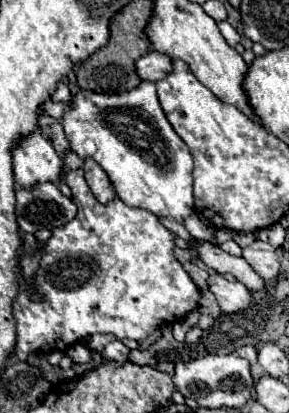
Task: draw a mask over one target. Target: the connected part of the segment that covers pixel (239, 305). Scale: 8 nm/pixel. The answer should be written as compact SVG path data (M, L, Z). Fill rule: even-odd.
M211 273L207 283L211 293L217 297L217 303L223 309L223 313L243 311L251 303L249 289L239 281L227 281L223 275Z

